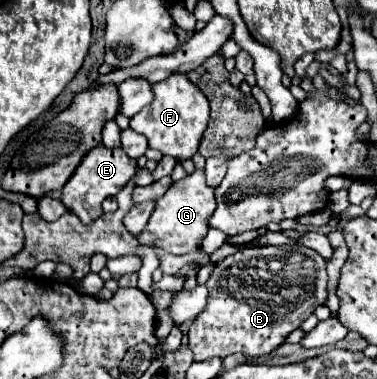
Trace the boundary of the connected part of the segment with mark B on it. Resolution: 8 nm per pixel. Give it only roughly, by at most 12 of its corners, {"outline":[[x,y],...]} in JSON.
{"outline":[[304,245],[212,269],[194,361],[258,359],[326,303]]}

